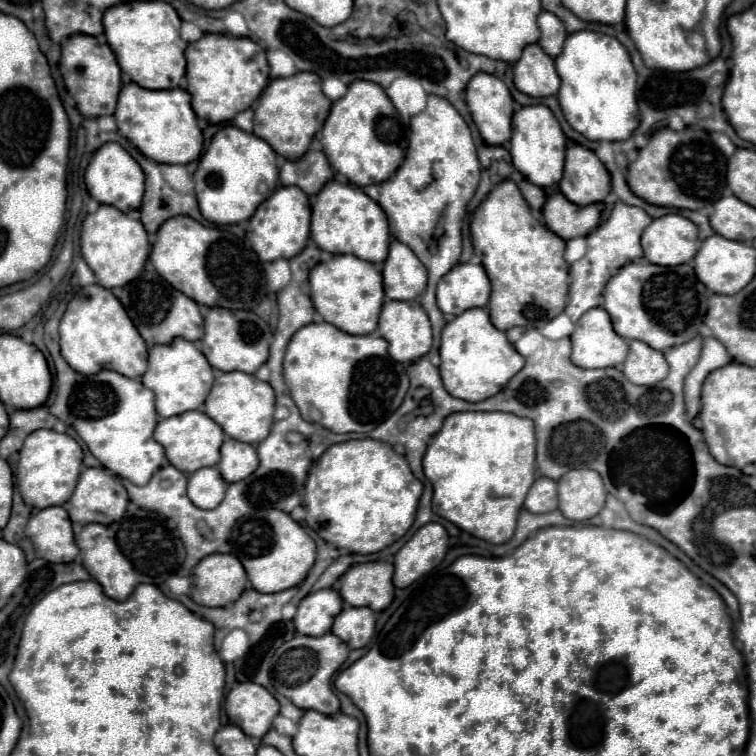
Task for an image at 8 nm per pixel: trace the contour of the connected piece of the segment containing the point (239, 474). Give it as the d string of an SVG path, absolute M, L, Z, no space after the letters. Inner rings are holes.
M225 439L217 469L221 471L227 483L243 481L257 469L257 465L259 465L259 459L257 459L257 451L253 445L241 443L235 439Z

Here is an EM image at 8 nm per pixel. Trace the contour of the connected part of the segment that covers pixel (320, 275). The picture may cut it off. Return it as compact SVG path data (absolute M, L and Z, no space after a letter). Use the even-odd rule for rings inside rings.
M333 255L329 261L315 265L309 273L309 295L321 317L351 335L369 335L377 329L383 307L383 277L373 263L353 255Z

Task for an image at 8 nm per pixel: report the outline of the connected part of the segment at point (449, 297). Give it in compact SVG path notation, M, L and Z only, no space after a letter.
M459 263L437 285L437 305L445 315L461 315L473 307L485 307L491 285L483 265Z

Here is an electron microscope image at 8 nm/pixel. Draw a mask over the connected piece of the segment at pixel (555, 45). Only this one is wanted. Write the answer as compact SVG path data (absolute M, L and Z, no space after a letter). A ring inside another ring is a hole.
M549 11L539 13L537 25L539 25L539 31L541 31L539 45L545 49L545 53L549 53L549 57L557 57L563 49L565 37L567 37L565 25L559 21L559 17L555 17Z

